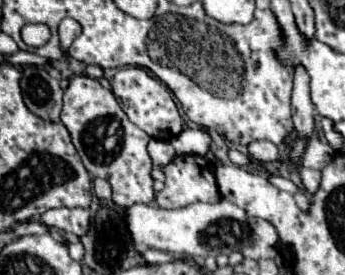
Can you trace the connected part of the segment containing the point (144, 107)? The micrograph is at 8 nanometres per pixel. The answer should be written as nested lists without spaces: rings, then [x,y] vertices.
[[[141,67],[119,69],[111,81],[111,87],[113,87],[113,95],[121,99],[121,107],[127,113],[129,121],[135,123],[139,129],[143,129],[149,137],[171,141],[173,137],[181,133],[183,119],[177,111],[177,105],[171,99],[171,91],[161,81],[157,81],[147,71],[143,71]]]

